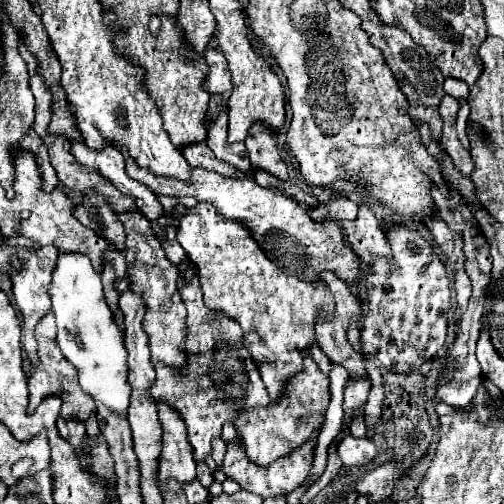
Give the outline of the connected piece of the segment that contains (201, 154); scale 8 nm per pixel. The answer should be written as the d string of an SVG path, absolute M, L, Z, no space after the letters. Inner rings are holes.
M196 143L196 145L188 145L184 147L182 155L186 157L188 165L192 169L196 167L202 167L202 169L208 169L208 171L214 171L214 173L220 173L224 177L234 177L234 179L244 179L244 177L252 177L252 171L244 173L232 165L228 165L226 161L218 161L216 155L208 149L206 143Z

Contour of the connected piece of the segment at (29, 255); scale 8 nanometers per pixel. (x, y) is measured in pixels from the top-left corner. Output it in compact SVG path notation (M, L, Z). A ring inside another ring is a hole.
M10 237L6 239L8 245L16 247L18 249L18 255L20 259L26 261L24 269L16 275L12 275L12 291L14 291L14 299L16 299L16 305L22 313L22 343L24 343L24 349L26 349L26 357L28 361L34 365L38 365L38 345L34 343L34 329L36 325L40 323L40 319L52 311L52 299L48 297L48 289L50 289L50 283L52 283L52 269L56 265L56 257L58 257L58 249L48 245L48 247L40 247L40 245L34 245L34 241L28 241L26 237Z

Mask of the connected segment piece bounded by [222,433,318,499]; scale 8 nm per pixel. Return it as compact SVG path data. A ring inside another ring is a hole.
M316 433L308 443L304 443L302 447L298 447L294 453L290 453L288 457L282 457L280 461L274 461L274 463L268 465L268 467L258 467L258 465L250 463L248 457L246 457L246 453L244 453L244 449L242 449L240 445L232 443L232 445L228 445L228 451L226 451L226 455L224 455L222 469L224 469L224 473L226 473L230 479L238 481L242 489L252 491L252 493L256 493L256 495L260 495L260 497L264 497L264 499L266 499L268 495L290 493L290 491L296 489L296 487L308 477L308 473L310 473L312 453L314 453L314 447L316 447L316 437L318 437L318 433Z

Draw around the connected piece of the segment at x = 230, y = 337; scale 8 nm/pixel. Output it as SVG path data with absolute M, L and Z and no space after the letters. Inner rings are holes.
M180 277L178 289L188 309L188 337L184 345L188 367L184 369L184 375L180 375L170 367L156 365L156 383L152 385L152 397L156 399L156 403L168 403L180 413L188 427L188 441L194 447L194 459L206 461L212 455L212 439L222 435L224 421L236 421L240 413L254 409L256 405L268 405L270 397L260 379L256 363L242 345L242 327L202 303L202 289L198 279L186 281L184 277ZM166 385L196 385L196 389L178 397L170 397L170 401L166 401Z

